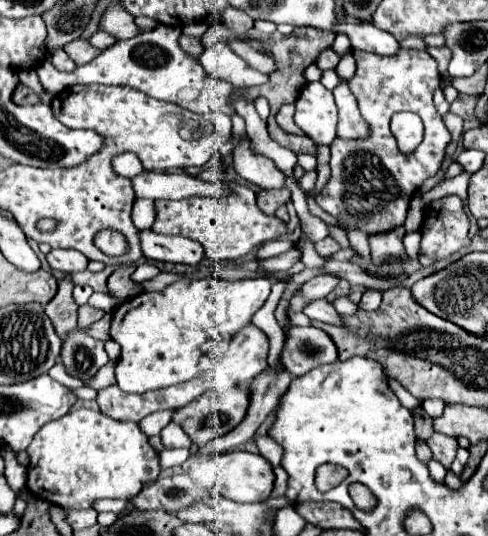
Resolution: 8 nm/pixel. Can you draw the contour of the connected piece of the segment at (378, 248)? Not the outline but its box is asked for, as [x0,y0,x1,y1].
[369,225,405,265]

